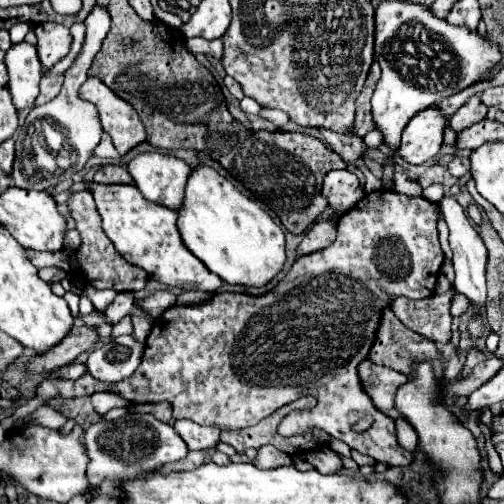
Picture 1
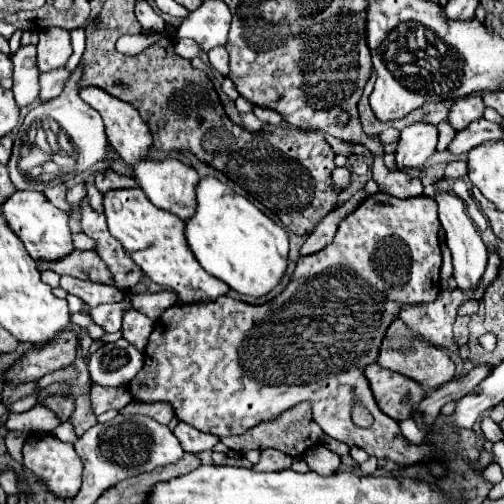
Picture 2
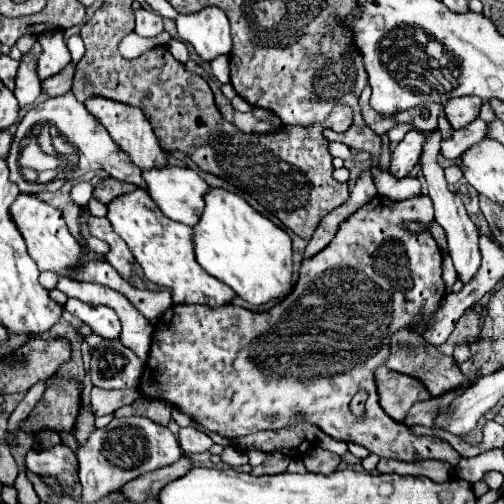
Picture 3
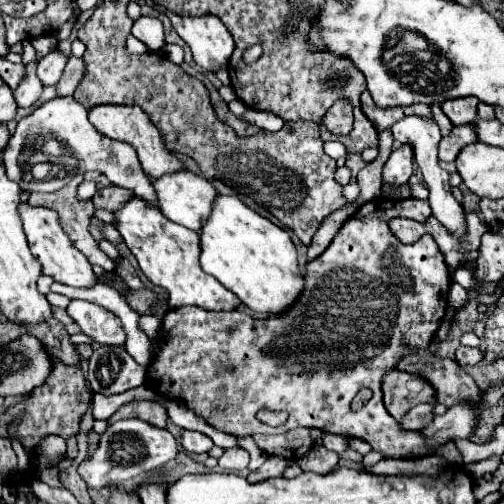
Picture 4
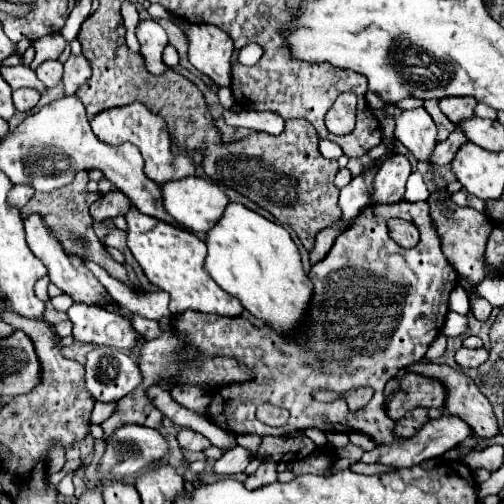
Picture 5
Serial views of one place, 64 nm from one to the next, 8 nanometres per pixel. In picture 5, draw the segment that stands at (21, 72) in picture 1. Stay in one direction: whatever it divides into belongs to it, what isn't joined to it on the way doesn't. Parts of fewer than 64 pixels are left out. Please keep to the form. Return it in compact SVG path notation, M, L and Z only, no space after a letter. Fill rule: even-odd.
M50 34L50 36L44 36L44 38L38 38L34 42L34 48L36 48L36 56L30 64L30 68L38 68L44 60L56 60L60 56L60 52L64 50L66 46L66 40L60 36L60 34ZM20 88L20 90L12 92L12 100L20 112L26 112L38 104L40 92L36 92L36 88Z

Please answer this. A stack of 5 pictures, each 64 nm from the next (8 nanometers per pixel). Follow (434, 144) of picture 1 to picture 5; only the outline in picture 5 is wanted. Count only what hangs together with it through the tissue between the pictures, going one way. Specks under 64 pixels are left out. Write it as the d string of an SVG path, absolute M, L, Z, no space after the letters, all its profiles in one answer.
M392 154L378 170L374 180L374 200L378 204L394 204L404 198L404 186L412 172L406 154Z

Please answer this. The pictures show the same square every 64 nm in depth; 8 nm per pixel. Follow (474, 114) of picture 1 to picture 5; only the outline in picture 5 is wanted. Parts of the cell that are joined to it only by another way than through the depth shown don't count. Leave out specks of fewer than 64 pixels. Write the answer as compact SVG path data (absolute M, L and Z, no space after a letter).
M464 96L464 98L444 98L440 100L440 110L454 122L460 124L462 120L468 120L474 116L474 106L478 102L472 100L472 96Z

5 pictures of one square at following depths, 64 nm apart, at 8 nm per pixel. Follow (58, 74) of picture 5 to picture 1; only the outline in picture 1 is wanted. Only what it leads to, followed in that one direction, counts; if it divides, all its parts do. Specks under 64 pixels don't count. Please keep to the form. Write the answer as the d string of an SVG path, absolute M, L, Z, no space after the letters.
M44 22L34 28L38 36L38 58L44 68L54 66L60 58L64 58L72 46L72 34L66 26L56 22Z

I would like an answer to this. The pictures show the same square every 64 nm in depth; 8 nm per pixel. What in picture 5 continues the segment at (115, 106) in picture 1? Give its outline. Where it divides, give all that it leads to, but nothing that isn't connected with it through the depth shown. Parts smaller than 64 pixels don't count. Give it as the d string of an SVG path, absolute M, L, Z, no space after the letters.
M130 104L130 106L120 106L120 108L110 108L108 112L100 112L90 120L90 126L94 134L108 142L108 144L120 144L120 142L132 142L134 146L140 148L140 154L144 158L144 172L150 180L164 184L168 180L178 180L184 176L194 174L194 162L190 156L178 154L178 158L170 150L170 136L164 120L156 114L150 114L148 108L142 104Z

